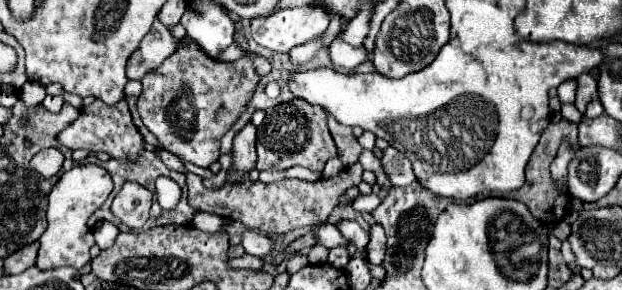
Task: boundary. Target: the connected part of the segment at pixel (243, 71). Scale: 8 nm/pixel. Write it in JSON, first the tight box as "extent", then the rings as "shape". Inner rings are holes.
{"extent":[137,30,261,168],"shape":[[[241,30],[234,33],[234,43],[245,50],[245,56],[228,64],[221,64],[197,46],[189,44],[177,48],[161,68],[147,74],[141,84],[143,92],[137,102],[141,122],[149,132],[155,134],[159,144],[181,158],[201,168],[209,168],[219,158],[219,142],[223,134],[237,122],[245,112],[261,76],[255,72],[253,58],[249,52],[248,40]],[[223,106],[223,120],[217,120],[217,110]]]}

